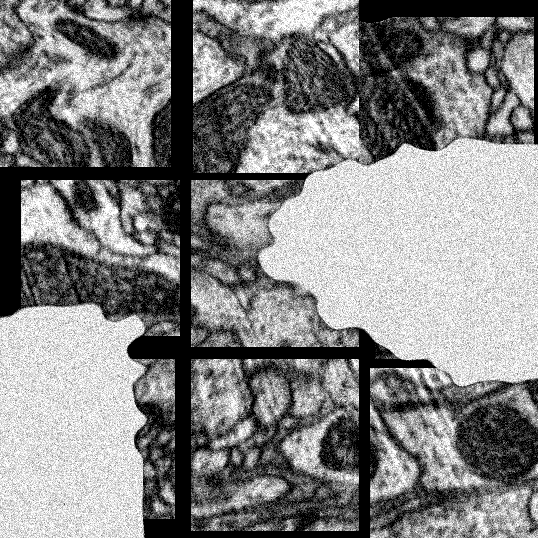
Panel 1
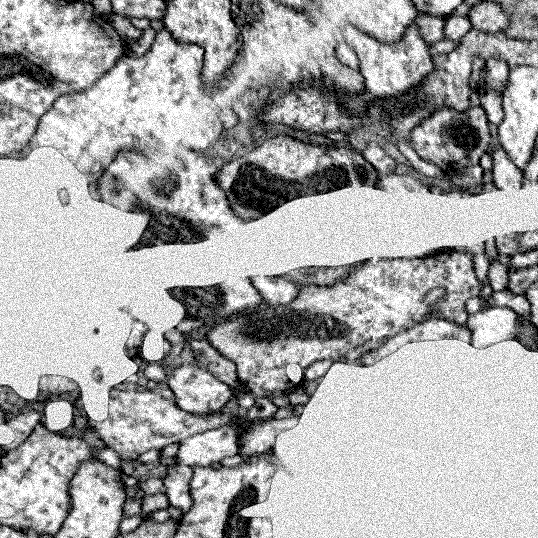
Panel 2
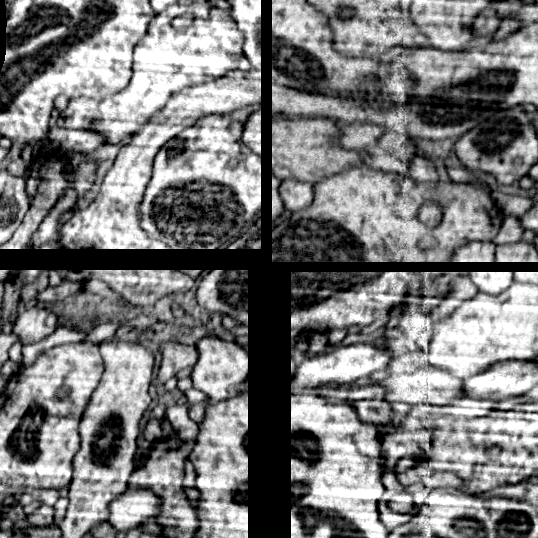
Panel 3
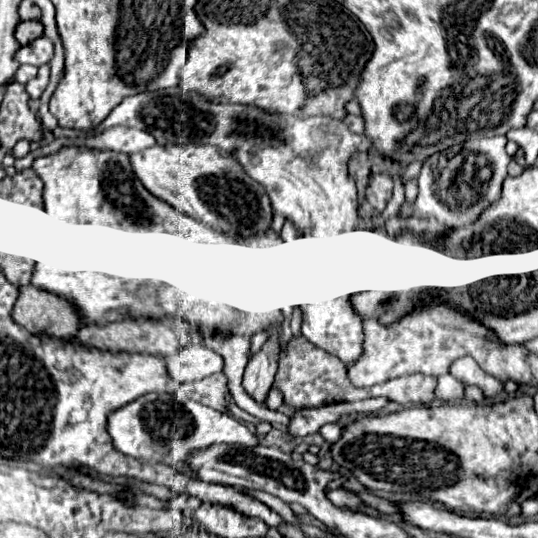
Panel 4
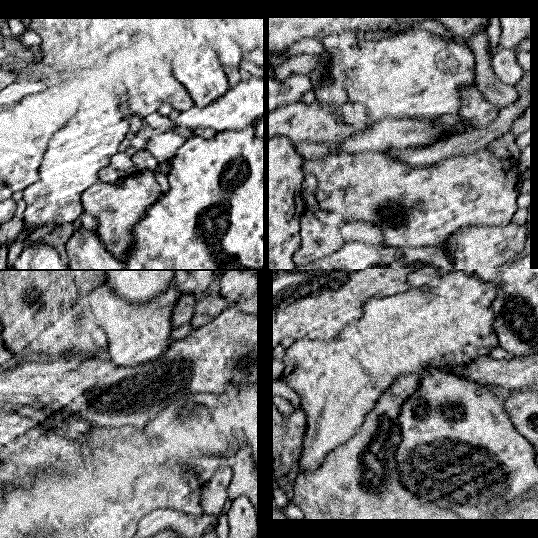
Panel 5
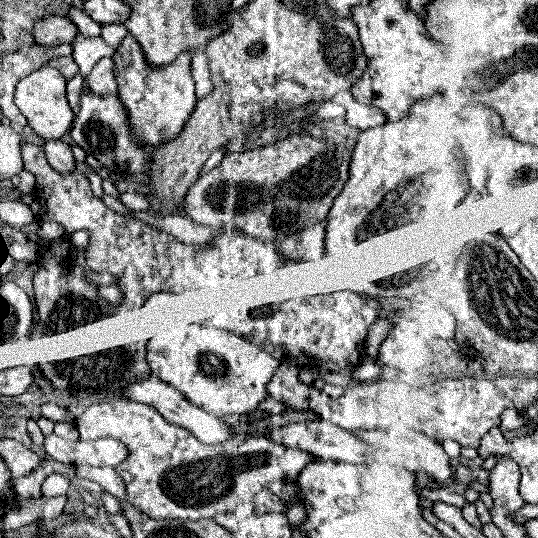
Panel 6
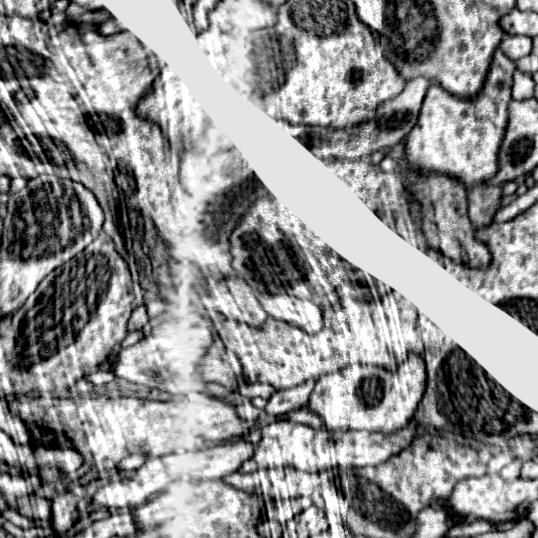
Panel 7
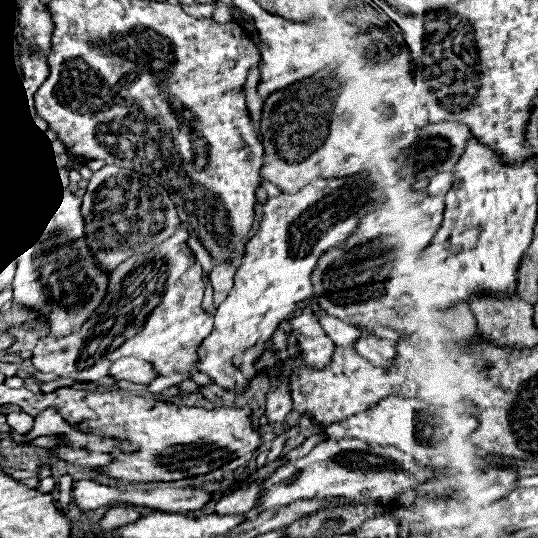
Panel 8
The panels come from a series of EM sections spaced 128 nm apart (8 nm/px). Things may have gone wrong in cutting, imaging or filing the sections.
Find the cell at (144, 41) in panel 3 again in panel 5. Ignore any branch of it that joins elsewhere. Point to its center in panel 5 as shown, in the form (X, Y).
(448, 318)

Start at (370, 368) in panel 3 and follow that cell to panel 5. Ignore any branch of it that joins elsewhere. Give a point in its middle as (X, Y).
(243, 105)

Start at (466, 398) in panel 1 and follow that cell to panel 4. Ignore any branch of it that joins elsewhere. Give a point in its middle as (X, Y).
(39, 312)

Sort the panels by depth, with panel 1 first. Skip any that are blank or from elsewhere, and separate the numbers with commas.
1, 4, 8, 7, 6, 2, 5, 3

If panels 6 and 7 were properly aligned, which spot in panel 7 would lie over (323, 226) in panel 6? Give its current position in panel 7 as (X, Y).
(244, 278)

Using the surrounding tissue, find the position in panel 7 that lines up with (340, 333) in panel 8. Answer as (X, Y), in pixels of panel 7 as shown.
(283, 319)

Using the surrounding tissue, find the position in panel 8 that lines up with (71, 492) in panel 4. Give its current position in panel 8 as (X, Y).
(504, 493)

